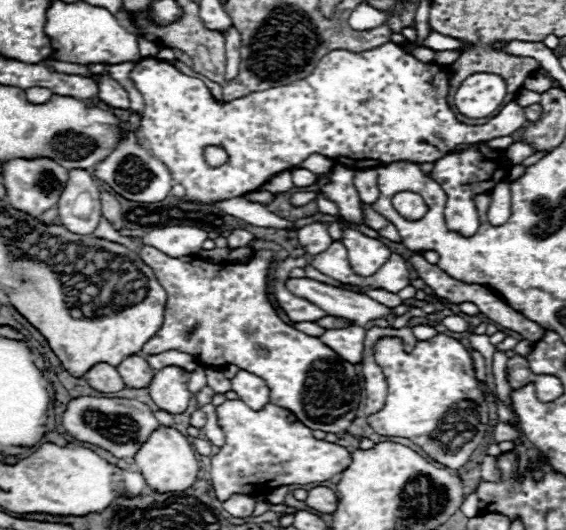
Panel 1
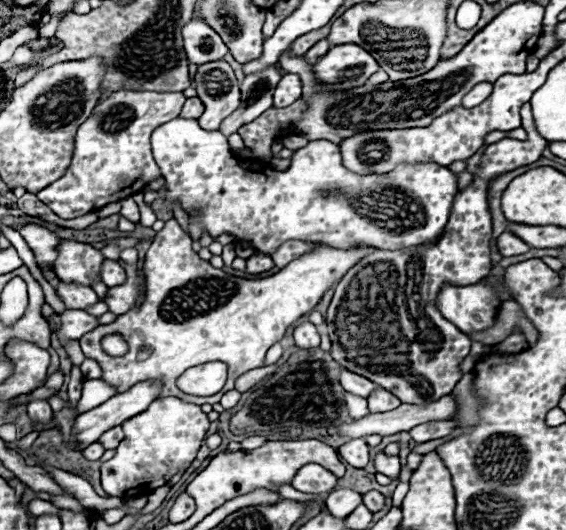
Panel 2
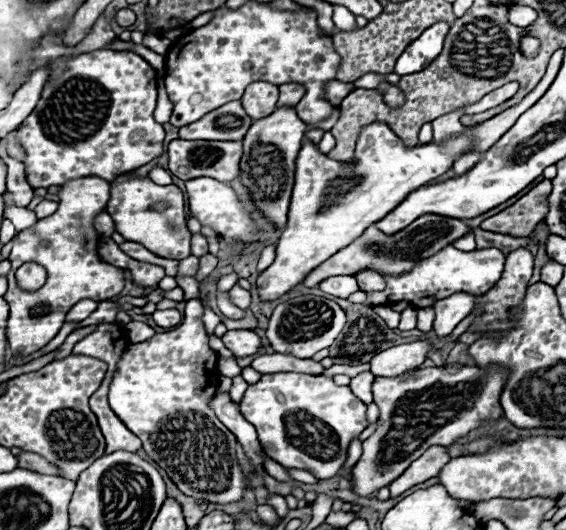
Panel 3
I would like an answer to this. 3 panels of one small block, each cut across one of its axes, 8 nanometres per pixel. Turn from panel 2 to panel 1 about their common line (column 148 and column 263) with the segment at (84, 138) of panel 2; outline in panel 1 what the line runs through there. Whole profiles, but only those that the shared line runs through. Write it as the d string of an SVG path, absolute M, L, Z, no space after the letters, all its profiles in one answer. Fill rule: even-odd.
M394 42L358 54L334 50L318 62L308 78L286 86L268 88L264 92L252 92L230 102L218 102L202 80L190 78L176 70L170 62L156 58L142 58L136 62L130 78L144 96L146 110L140 132L150 152L158 156L172 172L172 178L186 188L186 200L196 200L200 204L220 202L258 190L272 174L298 166L310 154L322 154L336 160L336 164L356 170L402 160L416 164L436 162L458 144L474 144L498 136L510 136L510 132L516 132L526 124L524 108L520 108L516 102L506 104L500 110L500 116L482 126L458 122L446 104L446 70L438 64L422 64ZM208 144L222 144L224 150L230 152L230 162L220 168L210 168L202 156L202 148Z

